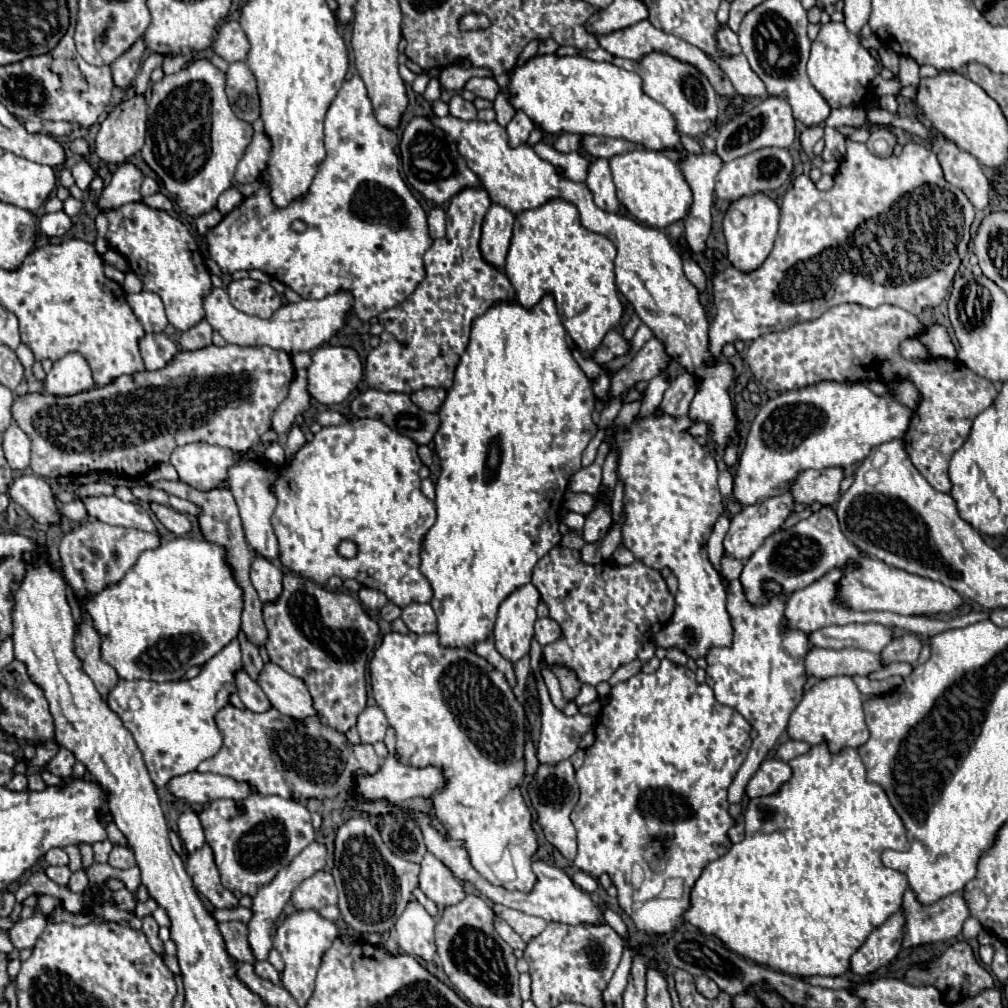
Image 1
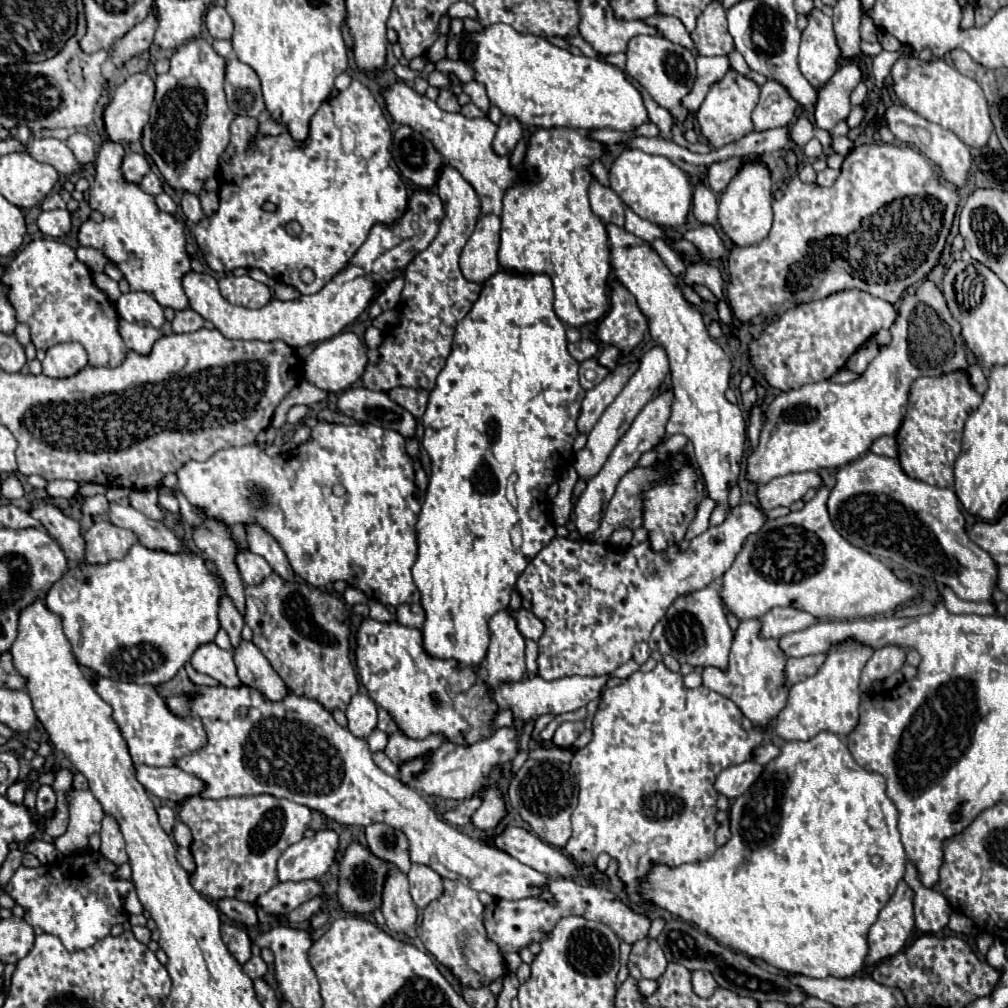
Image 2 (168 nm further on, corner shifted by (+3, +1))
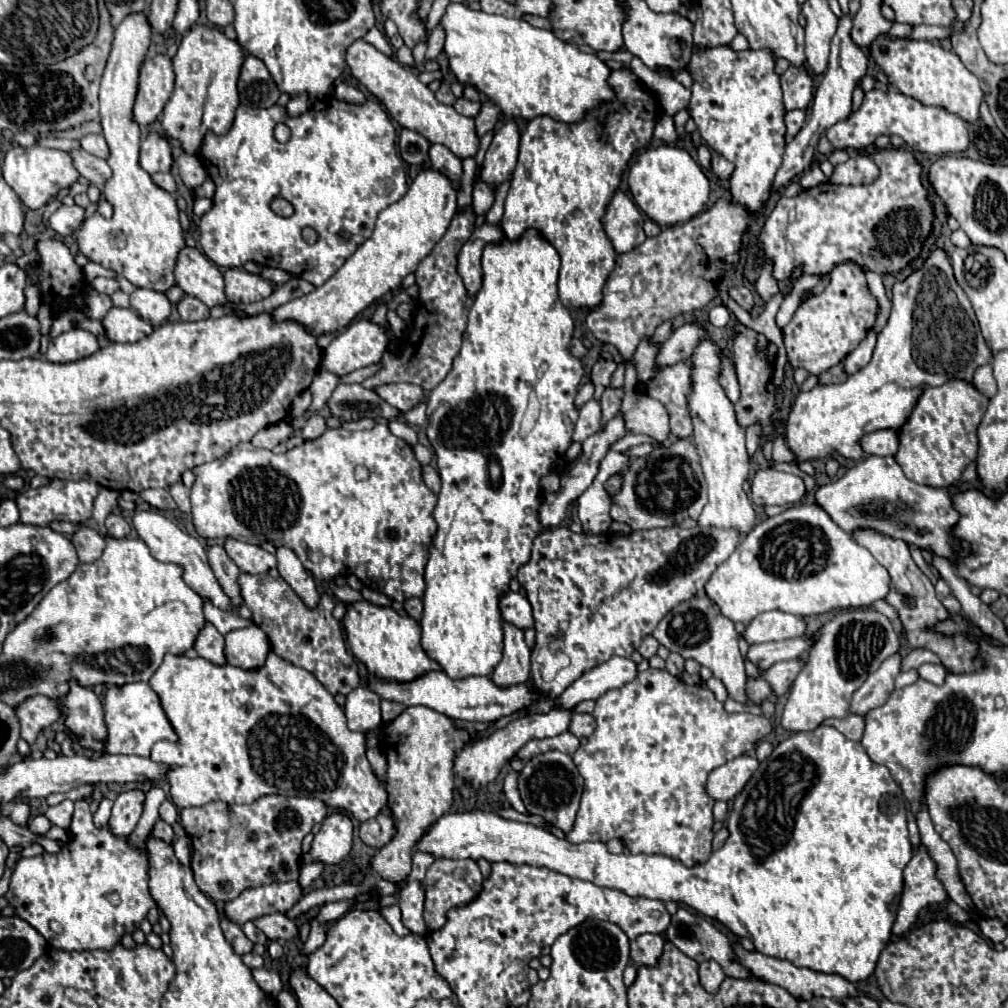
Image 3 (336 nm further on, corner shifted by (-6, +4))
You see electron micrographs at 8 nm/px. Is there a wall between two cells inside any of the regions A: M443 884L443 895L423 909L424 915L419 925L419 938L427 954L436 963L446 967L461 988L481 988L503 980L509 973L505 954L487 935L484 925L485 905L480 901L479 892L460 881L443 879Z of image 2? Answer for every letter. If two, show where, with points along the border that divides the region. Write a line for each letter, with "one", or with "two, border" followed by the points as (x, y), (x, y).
A: one

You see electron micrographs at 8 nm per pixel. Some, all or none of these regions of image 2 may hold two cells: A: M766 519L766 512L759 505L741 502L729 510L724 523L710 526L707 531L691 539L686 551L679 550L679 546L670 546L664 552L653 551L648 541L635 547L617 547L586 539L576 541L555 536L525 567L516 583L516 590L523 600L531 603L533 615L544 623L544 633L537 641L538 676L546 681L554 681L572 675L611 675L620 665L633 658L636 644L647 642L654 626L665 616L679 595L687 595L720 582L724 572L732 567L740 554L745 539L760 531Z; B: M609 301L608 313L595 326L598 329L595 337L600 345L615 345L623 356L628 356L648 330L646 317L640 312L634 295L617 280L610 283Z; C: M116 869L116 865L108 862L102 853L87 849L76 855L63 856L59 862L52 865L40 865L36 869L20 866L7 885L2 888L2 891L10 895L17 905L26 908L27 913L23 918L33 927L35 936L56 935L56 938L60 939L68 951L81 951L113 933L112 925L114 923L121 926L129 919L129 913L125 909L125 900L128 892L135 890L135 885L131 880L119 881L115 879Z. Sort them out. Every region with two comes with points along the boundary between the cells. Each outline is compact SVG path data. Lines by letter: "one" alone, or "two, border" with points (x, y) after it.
A: one
B: one
C: one

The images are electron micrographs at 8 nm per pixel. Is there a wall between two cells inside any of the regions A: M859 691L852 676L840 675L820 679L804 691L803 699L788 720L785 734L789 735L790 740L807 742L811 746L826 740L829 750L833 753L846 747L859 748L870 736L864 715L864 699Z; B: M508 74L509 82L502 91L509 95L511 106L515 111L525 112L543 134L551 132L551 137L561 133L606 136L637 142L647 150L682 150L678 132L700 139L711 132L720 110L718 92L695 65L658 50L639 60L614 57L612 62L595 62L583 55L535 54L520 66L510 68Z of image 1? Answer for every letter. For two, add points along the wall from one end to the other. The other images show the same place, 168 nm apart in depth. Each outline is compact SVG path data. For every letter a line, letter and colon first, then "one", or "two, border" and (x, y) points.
A: one
B: two, border (611, 62), (633, 71), (639, 77), (642, 89), (671, 114), (678, 131)

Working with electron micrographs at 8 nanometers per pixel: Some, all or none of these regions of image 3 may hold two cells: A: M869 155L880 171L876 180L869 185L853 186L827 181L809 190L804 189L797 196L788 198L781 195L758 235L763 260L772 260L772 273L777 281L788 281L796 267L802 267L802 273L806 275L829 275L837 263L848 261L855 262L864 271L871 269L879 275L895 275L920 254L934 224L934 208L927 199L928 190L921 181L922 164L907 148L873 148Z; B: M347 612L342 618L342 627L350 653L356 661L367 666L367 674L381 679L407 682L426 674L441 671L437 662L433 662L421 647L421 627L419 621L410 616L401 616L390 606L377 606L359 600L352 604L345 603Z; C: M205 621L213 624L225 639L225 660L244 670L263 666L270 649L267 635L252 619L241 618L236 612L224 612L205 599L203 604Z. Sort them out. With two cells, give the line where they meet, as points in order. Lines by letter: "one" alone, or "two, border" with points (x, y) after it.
A: one
B: one
C: two, border (253, 625), (232, 629), (224, 635)

